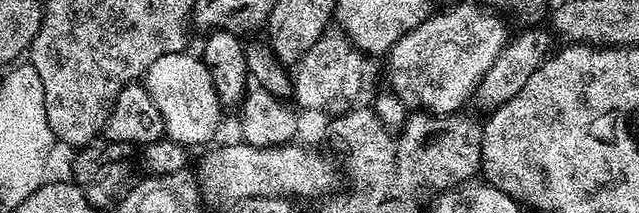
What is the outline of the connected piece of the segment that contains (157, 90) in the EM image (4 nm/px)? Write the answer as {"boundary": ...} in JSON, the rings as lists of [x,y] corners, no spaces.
{"boundary":[[[183,52],[181,54],[169,54],[168,56],[160,56],[160,60],[156,60],[156,64],[152,64],[148,67],[144,75],[144,85],[146,87],[147,92],[149,92],[152,103],[156,104],[156,108],[159,109],[160,116],[163,117],[163,128],[165,130],[165,137],[172,139],[173,142],[178,142],[181,146],[185,146],[187,148],[195,148],[194,146],[202,146],[205,147],[207,144],[205,142],[210,142],[214,138],[214,133],[218,130],[218,125],[222,122],[222,113],[224,113],[224,107],[222,105],[221,100],[218,98],[218,93],[216,92],[216,84],[212,80],[212,76],[210,75],[210,69],[207,68],[205,62],[202,61],[201,57],[195,56],[194,58],[190,55],[190,52]]]}

